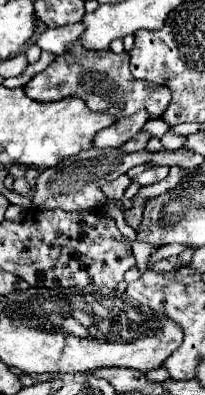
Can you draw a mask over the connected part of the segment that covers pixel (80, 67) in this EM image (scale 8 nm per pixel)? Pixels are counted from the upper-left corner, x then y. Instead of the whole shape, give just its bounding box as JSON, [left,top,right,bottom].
[23,40,171,118]

